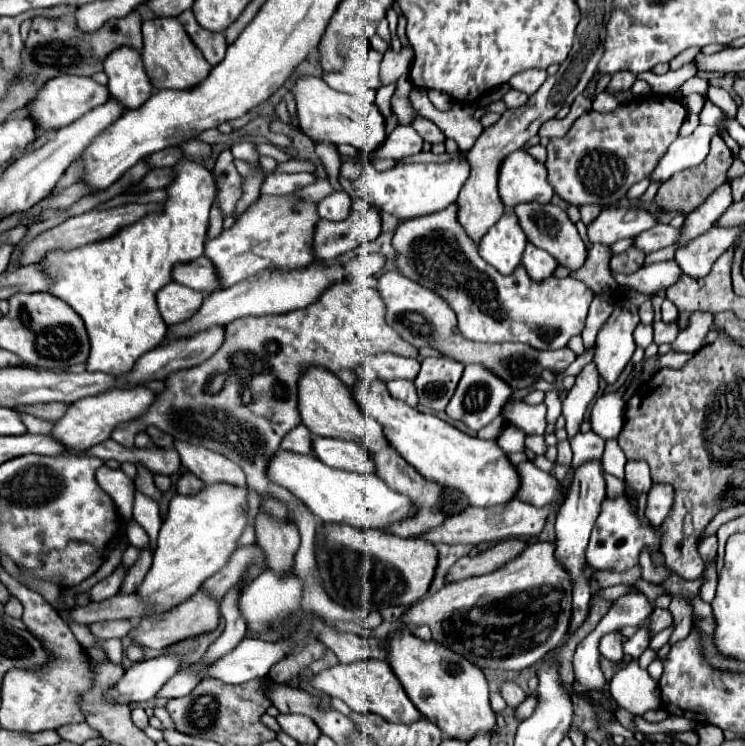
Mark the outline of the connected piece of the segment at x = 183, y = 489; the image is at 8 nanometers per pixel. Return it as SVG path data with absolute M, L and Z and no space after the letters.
M184 474L178 482L178 492L180 494L198 494L204 488L202 480L198 480L194 474Z

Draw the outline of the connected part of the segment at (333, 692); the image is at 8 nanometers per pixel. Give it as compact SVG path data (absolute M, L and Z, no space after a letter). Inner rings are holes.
M366 658L366 660L360 660L360 662L352 662L352 664L328 666L320 674L312 676L310 686L314 690L320 690L320 692L328 694L328 696L344 700L354 712L360 712L360 714L372 712L372 714L378 714L378 716L386 718L388 722L406 722L406 724L416 722L420 718L418 708L410 702L402 684L398 682L392 668L384 660Z

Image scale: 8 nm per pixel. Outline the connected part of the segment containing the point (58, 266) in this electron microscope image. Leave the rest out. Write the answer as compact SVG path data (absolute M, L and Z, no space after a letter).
M190 160L178 162L174 166L174 172L176 172L176 178L166 188L168 200L164 202L164 208L166 208L164 214L148 214L144 220L138 220L136 224L120 230L120 234L108 240L86 244L72 252L50 252L40 262L46 268L46 272L54 278L50 292L56 298L70 304L86 324L88 338L90 338L90 356L86 360L88 372L124 376L134 368L136 360L144 352L162 344L168 326L158 312L156 292L172 282L172 270L176 264L192 262L204 254L208 216L210 216L210 206L216 194L214 178L204 166Z

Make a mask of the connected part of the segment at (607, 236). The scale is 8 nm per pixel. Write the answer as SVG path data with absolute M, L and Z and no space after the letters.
M626 204L626 206L606 208L588 226L588 238L592 244L594 242L614 244L622 238L634 238L656 224L658 224L658 218L650 210L640 206Z

